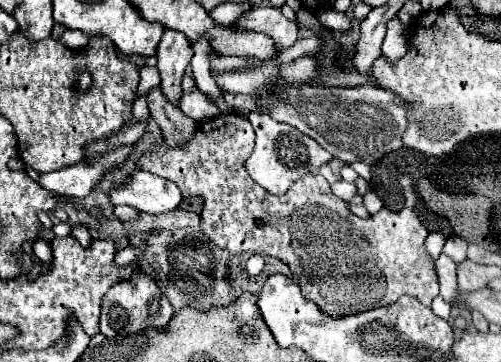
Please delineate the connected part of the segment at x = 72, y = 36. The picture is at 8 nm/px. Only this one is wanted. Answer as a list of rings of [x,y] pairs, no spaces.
[[[65,30],[65,34],[59,40],[61,40],[61,44],[65,44],[69,48],[83,48],[89,42],[89,38],[77,30]]]

